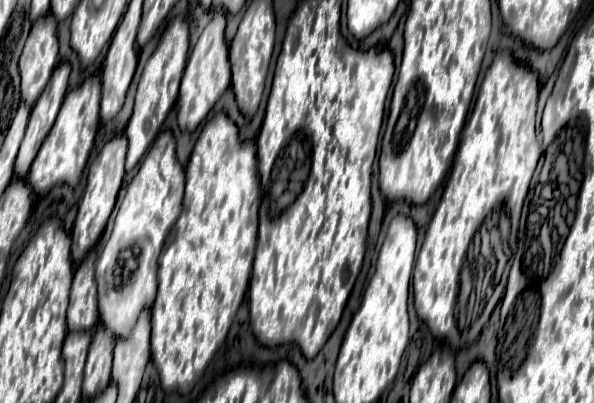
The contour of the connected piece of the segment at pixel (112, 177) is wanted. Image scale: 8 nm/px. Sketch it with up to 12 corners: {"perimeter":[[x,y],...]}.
{"perimeter":[[126,137],[90,163],[72,227],[80,263],[98,241],[124,179]]}

